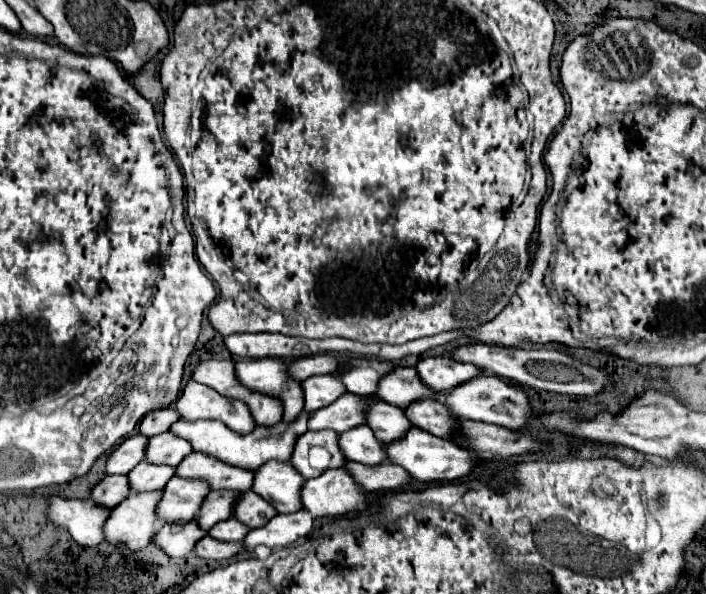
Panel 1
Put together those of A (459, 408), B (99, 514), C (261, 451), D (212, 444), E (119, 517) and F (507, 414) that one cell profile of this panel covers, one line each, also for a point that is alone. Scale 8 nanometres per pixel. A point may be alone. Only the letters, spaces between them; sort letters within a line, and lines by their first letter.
A F
B
C D
E

